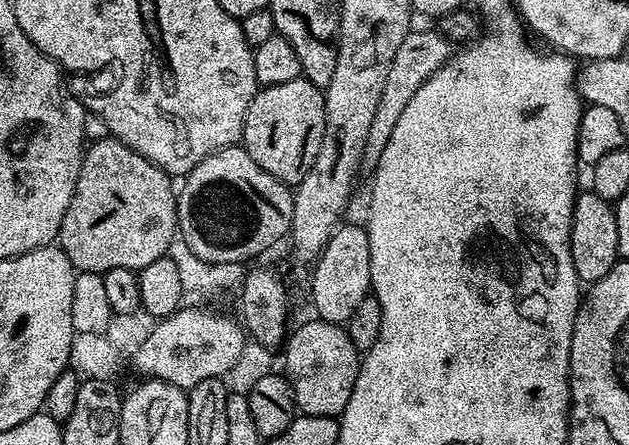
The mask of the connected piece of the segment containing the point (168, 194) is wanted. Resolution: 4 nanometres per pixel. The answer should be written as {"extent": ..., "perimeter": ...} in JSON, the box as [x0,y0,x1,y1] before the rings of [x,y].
{"extent":[57,139,179,275],"perimeter":[[[95,139],[85,148],[82,156],[82,164],[80,165],[80,173],[76,177],[76,189],[72,193],[72,201],[68,201],[68,213],[64,213],[64,221],[58,230],[57,242],[60,244],[62,251],[68,257],[68,261],[74,266],[75,272],[91,271],[97,275],[102,275],[108,269],[132,269],[139,272],[142,268],[152,265],[152,261],[163,258],[167,254],[166,251],[170,247],[170,242],[176,239],[179,234],[178,230],[178,197],[176,187],[172,184],[171,176],[165,171],[161,171],[152,161],[148,161],[144,157],[140,157],[140,153],[136,153],[128,145],[121,143],[119,139]]]}

